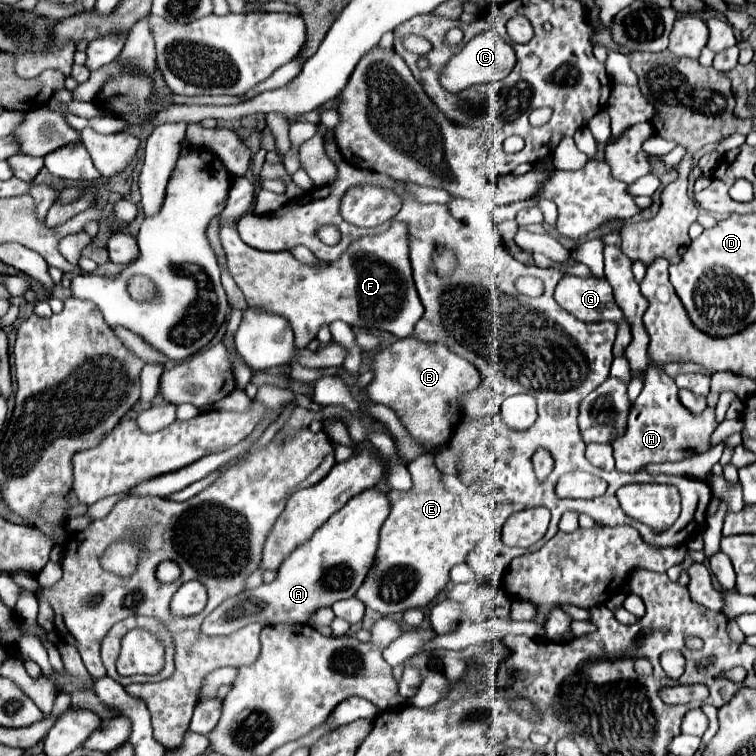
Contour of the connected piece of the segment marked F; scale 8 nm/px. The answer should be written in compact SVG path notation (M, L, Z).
M248 177L234 179L228 205L224 213L220 213L218 233L226 253L228 271L250 307L266 307L272 313L284 315L294 329L296 345L300 349L316 337L322 325L338 319L350 327L384 329L400 339L414 333L414 325L424 315L424 307L412 279L412 267L408 261L408 231L404 223L392 223L386 233L354 241L334 263L310 267L300 263L290 251L260 251L240 239L236 225L252 209L254 197L254 185Z

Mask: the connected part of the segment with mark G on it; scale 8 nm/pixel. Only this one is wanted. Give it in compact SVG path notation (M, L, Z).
M566 275L558 287L556 287L556 293L554 293L554 299L558 301L558 305L562 309L566 309L570 315L574 315L576 319L580 321L586 321L586 323L594 323L594 321L616 321L618 323L618 333L613 345L614 357L621 356L626 347L630 345L632 341L632 333L624 321L624 313L622 309L616 305L614 301L614 293L612 293L612 287L606 279L582 279L582 277L576 277L576 275Z

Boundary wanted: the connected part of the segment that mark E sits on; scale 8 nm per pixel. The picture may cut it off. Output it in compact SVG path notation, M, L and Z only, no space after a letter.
M424 453L424 455L420 455L420 457L418 457L418 459L414 459L414 461L412 461L412 463L408 463L408 471L410 471L410 475L412 475L412 481L414 481L414 489L412 489L412 491L390 491L390 493L388 493L388 497L390 497L390 501L392 501L392 511L390 511L390 515L388 515L388 519L386 519L386 521L384 521L384 525L382 525L382 531L380 531L380 547L378 547L378 553L376 553L376 561L374 561L374 565L372 565L372 569L370 569L370 571L368 571L368 575L366 575L366 579L364 579L364 583L362 583L362 587L360 587L360 589L358 589L358 593L356 593L356 597L358 597L358 599L360 599L360 601L362 601L362 603L364 603L364 605L366 605L366 607L370 607L370 609L374 609L374 611L378 611L378 613L380 613L380 615L392 615L392 613L400 613L400 611L408 611L408 609L414 609L414 607L424 607L424 605L428 605L428 603L430 603L430 601L432 601L432 599L434 599L434 597L436 597L436 595L438 595L438 593L440 593L440 591L442 591L442 589L444 589L444 587L446 587L446 583L448 583L448 581L450 581L450 569L452 569L452 567L454 567L454 565L458 565L458 563L464 563L464 561L466 561L466 555L468 555L468 553L470 553L470 551L472 551L472 549L474 549L474 545L476 545L476 543L480 543L480 541L484 541L484 539L486 539L486 541L488 541L488 543L486 543L486 545L488 545L488 547L487 547L487 548L486 548L486 549L488 549L488 555L489 555L489 554L492 554L492 555L494 555L494 551L500 551L500 549L494 549L494 547L492 547L492 543L502 543L502 541L501 541L501 531L500 531L500 541L494 541L494 537L496 537L496 535L492 535L492 533L490 533L490 525L488 525L488 519L490 519L490 515L498 515L498 509L500 509L500 508L489 508L489 511L490 511L490 513L493 513L493 514L487 514L487 508L467 508L467 507L465 507L465 506L462 506L462 503L460 503L460 497L458 497L458 495L456 495L456 493L452 493L452 491L448 491L448 489L446 489L446 487L444 487L444 483L442 483L442 473L440 473L440 471L438 471L438 469L436 469L436 465L434 465L434 455L432 455L432 453Z

